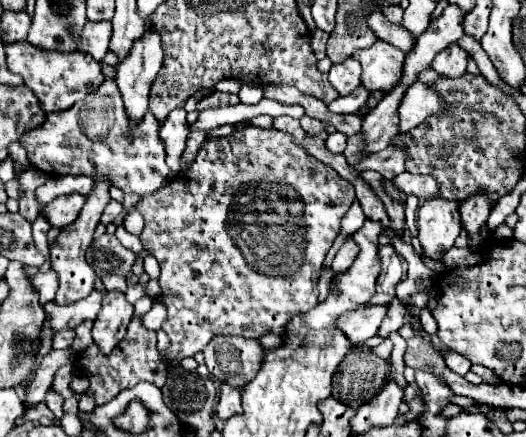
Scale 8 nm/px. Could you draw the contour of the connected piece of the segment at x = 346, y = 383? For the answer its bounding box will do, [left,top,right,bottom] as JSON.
[332,350,388,410]

